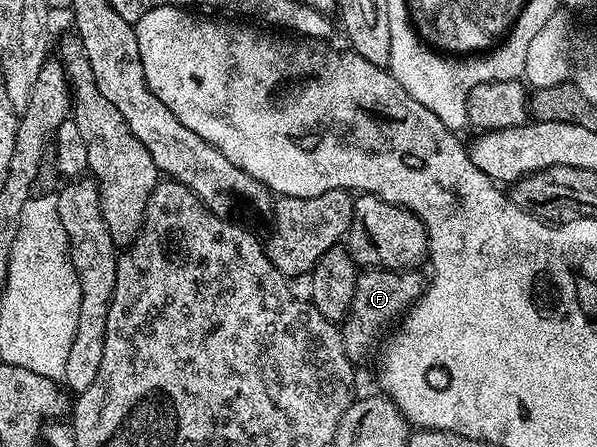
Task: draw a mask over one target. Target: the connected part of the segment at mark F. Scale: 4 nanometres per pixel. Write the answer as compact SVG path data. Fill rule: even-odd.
M368 267L357 276L353 301L350 303L347 316L344 317L340 329L346 347L346 355L353 363L366 360L371 355L372 348L374 348L374 353L385 336L384 328L392 324L395 326L403 318L404 314L408 312L408 308L424 294L425 284L425 274L423 277L420 271Z

